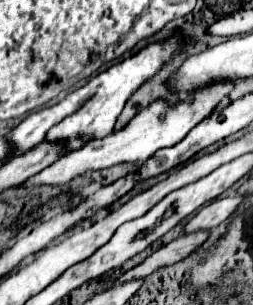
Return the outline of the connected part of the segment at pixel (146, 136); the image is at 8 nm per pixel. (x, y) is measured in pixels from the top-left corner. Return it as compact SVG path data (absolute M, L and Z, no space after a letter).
M232 82L214 84L212 88L206 88L204 92L194 94L194 100L192 102L180 102L178 106L168 106L164 102L154 102L152 106L148 106L146 110L142 110L122 130L112 132L104 140L92 140L92 144L86 144L84 148L80 148L76 152L64 154L60 160L56 160L54 164L50 164L48 168L44 168L42 172L38 172L36 176L28 178L22 186L24 188L64 186L64 184L72 182L74 178L84 176L86 172L104 170L104 168L110 168L110 166L116 166L116 164L122 164L122 162L142 162L142 160L148 160L160 148L174 146L176 142L180 142L198 122L202 122L206 116L210 116L212 110L216 108L216 104L232 90L232 86L234 86Z

